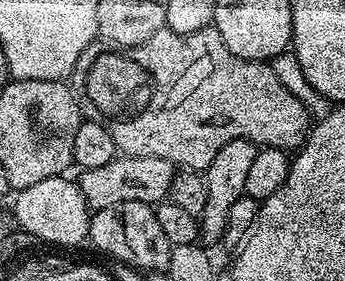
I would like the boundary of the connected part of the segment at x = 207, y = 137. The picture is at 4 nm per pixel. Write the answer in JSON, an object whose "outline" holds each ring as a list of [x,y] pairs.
{"outline":[[[165,27],[149,39],[145,39],[145,43],[107,52],[111,53],[103,53],[100,57],[95,58],[91,58],[90,52],[83,53],[77,67],[71,73],[69,84],[71,90],[75,92],[80,114],[86,120],[100,121],[109,131],[109,135],[113,135],[116,150],[124,157],[169,159],[169,163],[173,163],[176,167],[182,167],[184,170],[205,171],[209,167],[209,163],[213,163],[213,155],[217,155],[217,151],[221,151],[221,147],[225,147],[225,143],[233,143],[233,139],[252,141],[253,144],[264,149],[285,149],[288,151],[298,150],[299,146],[307,140],[309,114],[301,103],[301,99],[297,99],[297,95],[290,93],[281,83],[281,79],[277,79],[277,75],[273,75],[268,62],[250,61],[233,55],[233,51],[229,51],[229,47],[225,47],[225,39],[221,39],[221,35],[214,27],[192,33],[175,33],[172,29]]]}

